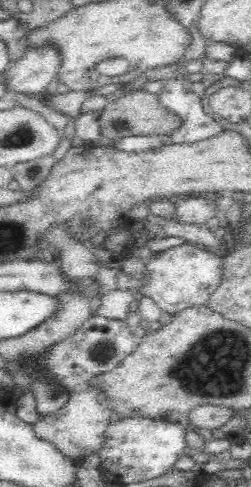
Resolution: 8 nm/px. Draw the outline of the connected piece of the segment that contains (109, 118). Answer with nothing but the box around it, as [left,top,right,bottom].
[97,90,181,141]

